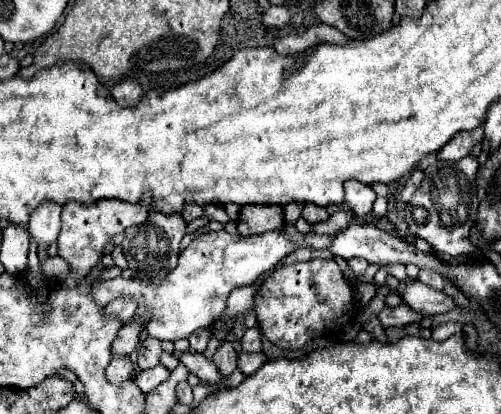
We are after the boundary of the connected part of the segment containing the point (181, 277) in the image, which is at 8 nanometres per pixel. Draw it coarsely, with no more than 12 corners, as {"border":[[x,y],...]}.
{"border":[[282,230],[206,232],[160,284],[96,280],[94,302],[134,298],[158,340],[210,328],[232,288],[298,246]]}

